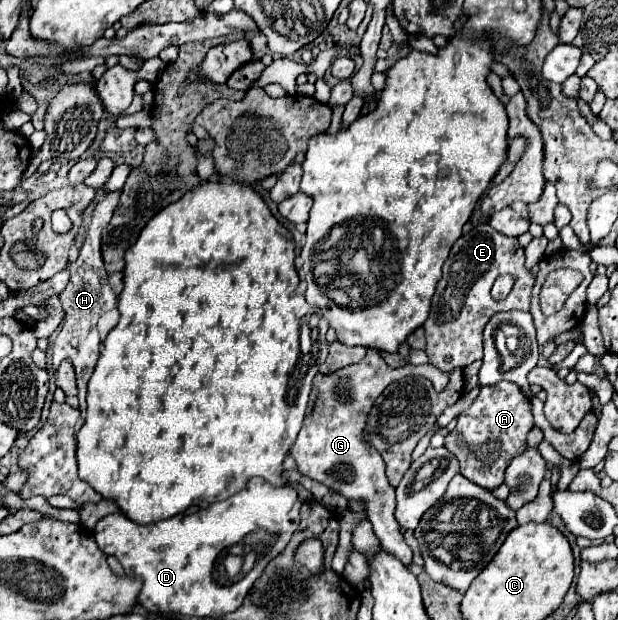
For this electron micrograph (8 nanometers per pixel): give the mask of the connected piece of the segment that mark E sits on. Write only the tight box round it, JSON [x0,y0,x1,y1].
[424,223,536,371]

